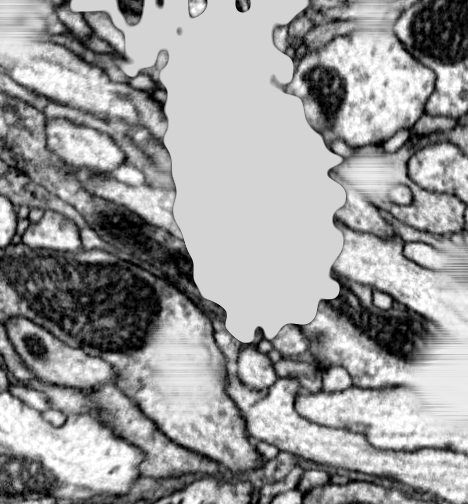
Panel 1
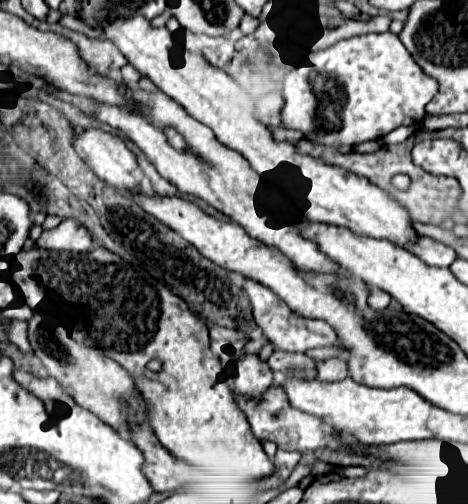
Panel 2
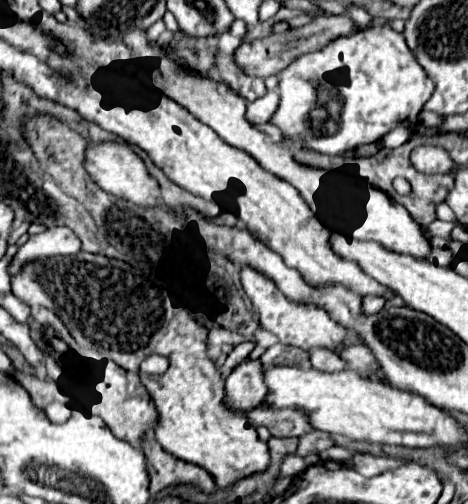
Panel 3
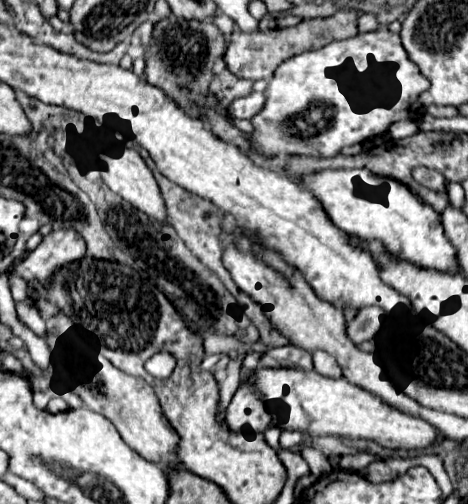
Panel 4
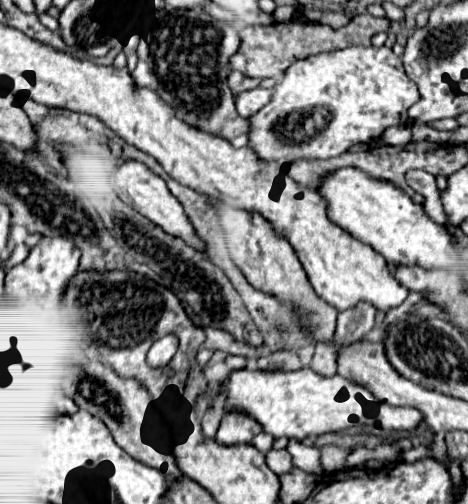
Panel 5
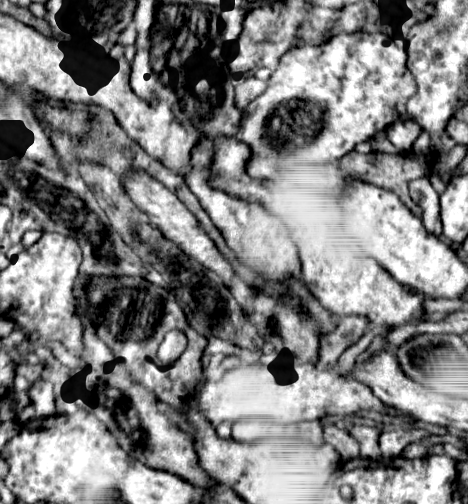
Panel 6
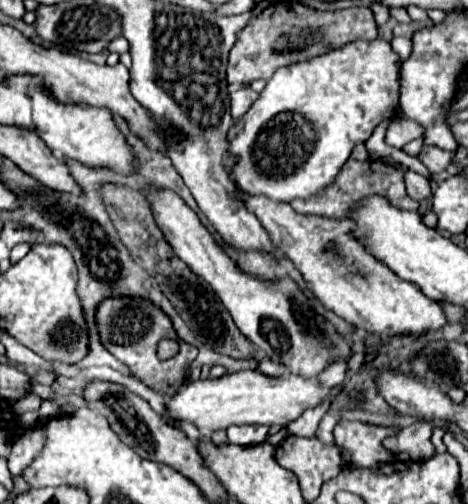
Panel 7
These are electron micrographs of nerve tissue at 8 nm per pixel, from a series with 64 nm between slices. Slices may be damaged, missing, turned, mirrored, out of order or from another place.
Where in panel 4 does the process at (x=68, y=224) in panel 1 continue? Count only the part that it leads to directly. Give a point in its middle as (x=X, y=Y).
(x=60, y=247)

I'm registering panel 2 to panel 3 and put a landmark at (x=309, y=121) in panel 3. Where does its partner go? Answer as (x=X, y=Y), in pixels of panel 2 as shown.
(x=307, y=120)

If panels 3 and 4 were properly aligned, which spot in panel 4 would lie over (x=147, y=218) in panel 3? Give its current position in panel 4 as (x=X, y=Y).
(x=141, y=215)

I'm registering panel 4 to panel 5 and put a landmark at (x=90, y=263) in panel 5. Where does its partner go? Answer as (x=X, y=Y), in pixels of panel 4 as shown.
(x=90, y=258)

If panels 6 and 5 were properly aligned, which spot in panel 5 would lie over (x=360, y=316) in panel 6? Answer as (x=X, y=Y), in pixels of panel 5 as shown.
(x=360, y=311)

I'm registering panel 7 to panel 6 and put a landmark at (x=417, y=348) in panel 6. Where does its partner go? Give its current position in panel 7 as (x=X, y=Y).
(x=419, y=346)

